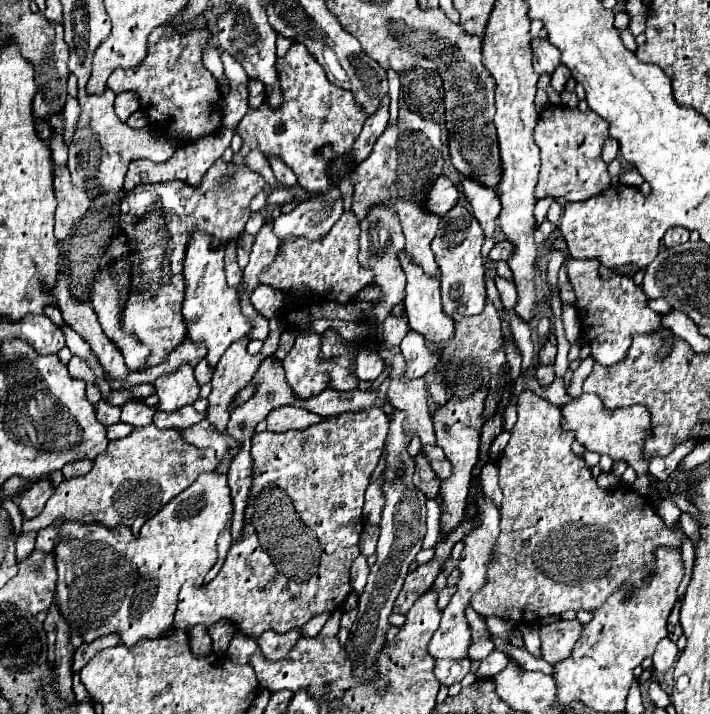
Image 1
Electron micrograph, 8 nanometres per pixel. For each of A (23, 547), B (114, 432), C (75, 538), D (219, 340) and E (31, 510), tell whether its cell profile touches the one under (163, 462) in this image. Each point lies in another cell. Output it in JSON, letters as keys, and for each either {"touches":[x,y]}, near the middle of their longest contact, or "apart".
{"A":{"touches":[29,532]},"B":{"touches":[124,436]},"C":{"touches":[145,521]},"D":"apart","E":{"touches":[42,508]}}

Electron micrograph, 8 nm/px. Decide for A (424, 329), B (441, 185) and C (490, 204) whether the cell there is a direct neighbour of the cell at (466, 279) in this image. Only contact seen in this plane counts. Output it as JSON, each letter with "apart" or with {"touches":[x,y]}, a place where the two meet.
{"A":{"touches":[441,303]},"B":{"touches":[449,210]},"C":{"touches":[479,223]}}

